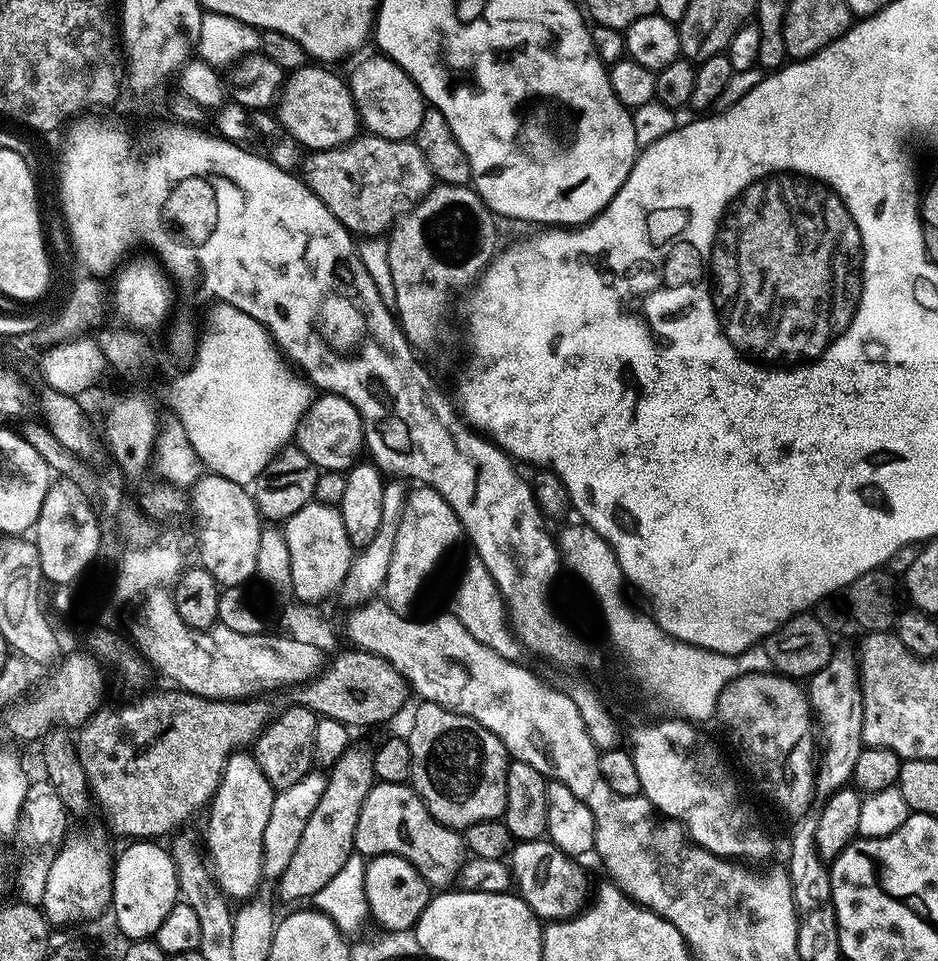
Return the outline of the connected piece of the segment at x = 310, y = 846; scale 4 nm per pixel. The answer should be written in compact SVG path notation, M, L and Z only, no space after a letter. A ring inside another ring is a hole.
M350 746L332 765L326 776L326 790L322 790L322 798L318 798L318 806L314 806L314 814L310 814L310 822L306 822L306 830L302 830L302 839L286 865L286 870L278 881L278 896L284 900L300 900L303 896L314 898L342 866L354 854L356 839L354 830L358 826L358 814L362 814L362 802L366 802L366 794L370 794L376 775L372 769L372 752Z

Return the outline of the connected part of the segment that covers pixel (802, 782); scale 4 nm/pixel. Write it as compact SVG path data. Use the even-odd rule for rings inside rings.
M775 671L746 674L734 682L730 682L720 691L716 703L715 719L720 720L730 743L736 747L740 760L752 780L769 796L788 816L804 818L809 815L808 807L812 804L812 796L817 795L818 779L818 736L814 731L812 705L808 702L807 691L800 688L791 676L782 676Z

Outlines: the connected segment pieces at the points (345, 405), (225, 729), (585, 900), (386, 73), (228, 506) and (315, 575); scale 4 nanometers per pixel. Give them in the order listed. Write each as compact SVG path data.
M323 393L313 399L311 407L300 420L294 440L297 447L300 447L321 471L345 473L361 457L359 454L362 454L364 448L363 420L346 399L340 395Z
M173 690L174 692L164 692L161 696L144 694L139 697L137 704L128 704L125 708L101 707L96 715L88 719L88 723L83 725L78 732L78 755L84 772L88 775L88 787L91 795L100 803L100 808L104 811L104 816L108 819L108 824L120 836L132 836L128 838L164 838L167 832L172 832L183 820L188 820L200 807L207 805L212 797L216 795L216 788L220 784L220 779L224 773L224 767L229 756L233 752L251 745L256 737L264 731L270 719L270 711L263 704L263 699L251 698L243 700L211 700L208 697L200 697L198 694L185 692L183 690Z
M547 838L521 840L510 853L510 867L518 894L544 922L571 920L589 903L588 876L580 864L583 863L579 859L567 856Z
M383 54L368 56L347 77L348 90L356 107L359 123L369 133L391 140L412 140L418 126L422 126L422 114L426 107L424 95L418 86L400 67Z
M204 474L195 484L190 488L190 494L192 494L192 512L196 515L196 536L194 536L195 551L200 554L200 560L198 560L199 567L205 568L212 577L215 578L217 584L224 588L239 588L247 585L247 580L250 581L256 575L256 563L258 562L258 538L260 537L260 530L262 527L262 517L260 511L257 510L256 504L252 501L251 491L245 485L238 482L230 482L230 478L222 478L215 474Z
M315 502L302 506L298 514L283 521L282 531L290 556L291 595L296 595L299 603L319 605L331 592L339 593L354 557L339 507Z

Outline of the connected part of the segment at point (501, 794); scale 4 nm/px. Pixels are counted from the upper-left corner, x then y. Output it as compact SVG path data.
M417 703L416 713L412 716L412 729L406 732L412 759L411 787L416 789L417 796L423 800L430 814L448 828L463 830L474 826L474 822L498 820L504 815L506 806L506 774L510 757L502 742L486 726L452 712L437 704Z

